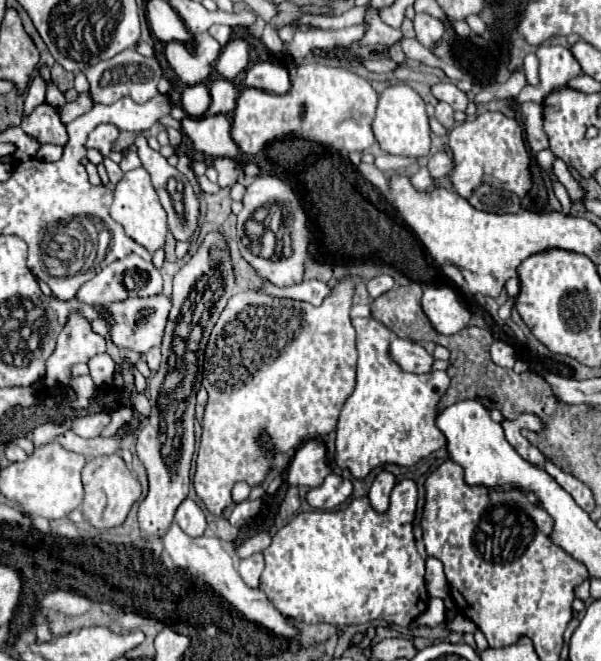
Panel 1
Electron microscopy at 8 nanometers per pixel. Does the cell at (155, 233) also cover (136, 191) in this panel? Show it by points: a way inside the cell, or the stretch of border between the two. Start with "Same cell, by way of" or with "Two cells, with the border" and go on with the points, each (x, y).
Same cell, by way of (137, 214)

